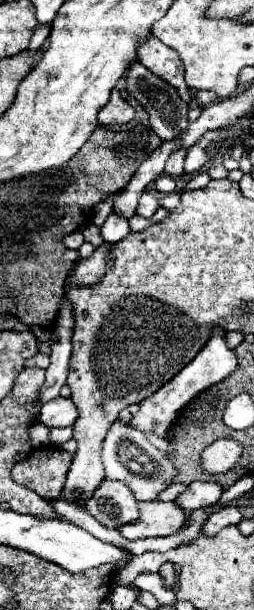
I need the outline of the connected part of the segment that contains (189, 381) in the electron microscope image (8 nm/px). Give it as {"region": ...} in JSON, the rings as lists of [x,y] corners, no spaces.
{"region":[[[212,328],[212,336],[208,338],[208,344],[204,344],[204,348],[194,356],[194,360],[190,364],[186,364],[168,384],[164,384],[164,388],[160,388],[160,392],[156,392],[154,396],[148,396],[148,400],[140,402],[140,410],[132,418],[132,426],[140,428],[142,432],[154,432],[158,436],[166,436],[168,428],[174,424],[180,410],[192,398],[196,398],[202,390],[210,388],[212,384],[230,376],[236,368],[238,368],[238,358],[236,358],[236,352],[232,348],[228,348],[224,328]]]}

